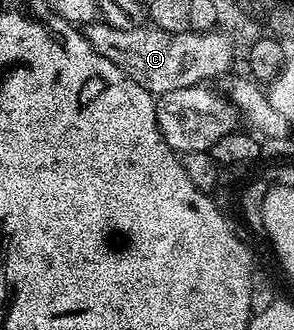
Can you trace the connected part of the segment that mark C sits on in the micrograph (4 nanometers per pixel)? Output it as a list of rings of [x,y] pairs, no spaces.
[[[104,21],[86,24],[85,34],[89,45],[113,61],[137,85],[158,97],[170,90],[185,89],[187,86],[200,86],[205,79],[215,79],[218,75],[226,76],[231,67],[232,44],[228,42],[222,30],[206,32],[193,30],[163,31],[154,25],[144,25],[135,29],[117,29]]]

